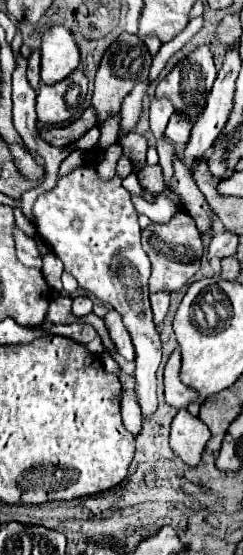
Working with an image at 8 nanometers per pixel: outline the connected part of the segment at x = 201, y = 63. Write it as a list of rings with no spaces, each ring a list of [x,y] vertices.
[[[198,46],[158,82],[156,96],[166,96],[176,110],[186,110],[190,116],[198,116],[198,112],[204,110],[214,78],[216,68],[212,52],[208,46]]]

